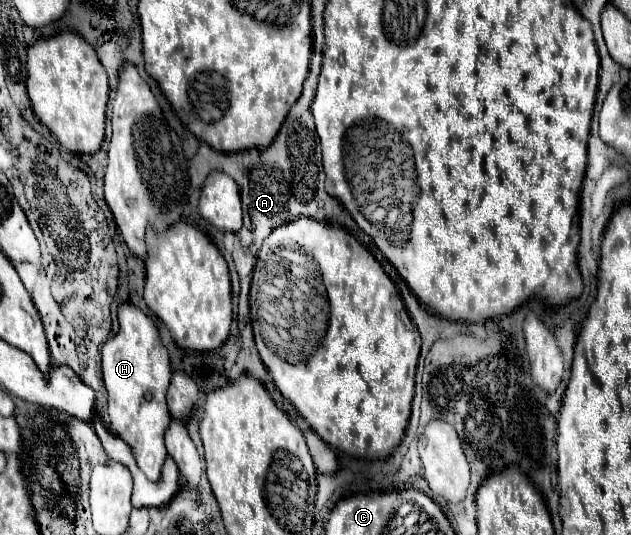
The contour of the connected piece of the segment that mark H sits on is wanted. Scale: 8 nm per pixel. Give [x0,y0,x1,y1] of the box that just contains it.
[101,303,171,481]

